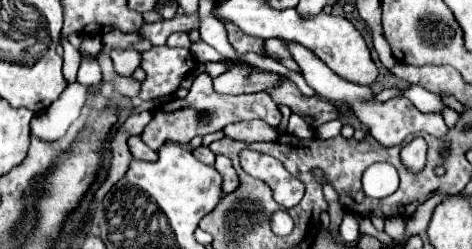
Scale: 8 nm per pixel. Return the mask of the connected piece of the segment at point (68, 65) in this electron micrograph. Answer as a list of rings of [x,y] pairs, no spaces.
[[[60,40],[62,48],[64,48],[64,78],[68,82],[74,82],[76,80],[76,72],[78,72],[78,66],[80,66],[80,52],[68,42],[68,40]]]

